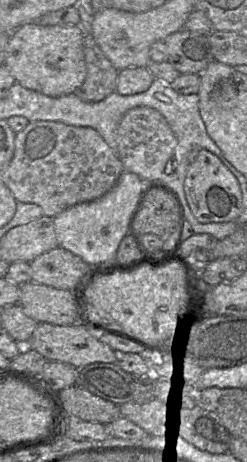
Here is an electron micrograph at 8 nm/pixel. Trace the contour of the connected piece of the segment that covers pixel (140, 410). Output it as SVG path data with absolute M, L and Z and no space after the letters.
M158 401L145 403L128 402L118 405L121 416L134 422L148 434L160 434L169 428L169 409L184 407L165 407Z

